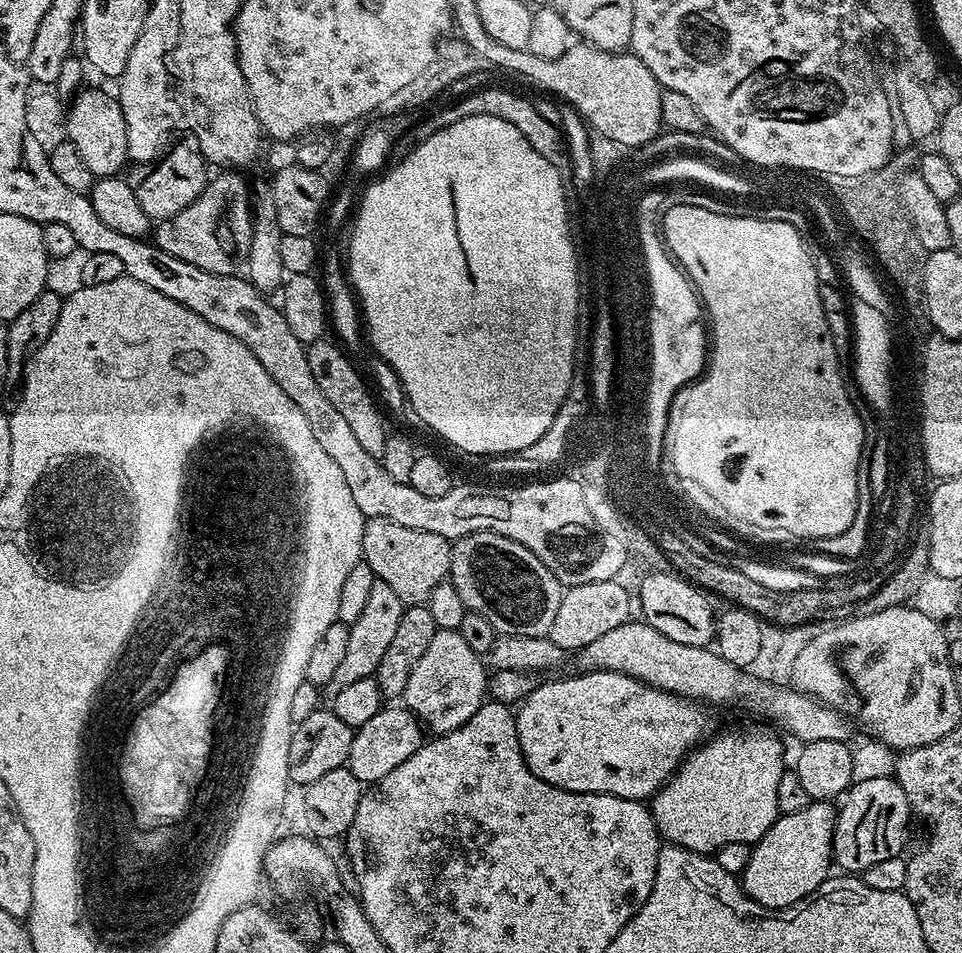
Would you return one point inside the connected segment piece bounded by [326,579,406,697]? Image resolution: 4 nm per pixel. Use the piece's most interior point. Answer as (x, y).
(370, 637)

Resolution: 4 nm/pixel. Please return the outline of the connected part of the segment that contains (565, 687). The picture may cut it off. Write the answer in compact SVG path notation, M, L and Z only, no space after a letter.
M586 672L575 675L568 676L565 680L552 680L549 684L537 683L533 692L519 705L520 712L518 708L515 713L520 753L524 755L526 766L535 776L542 778L542 782L550 782L550 786L558 786L567 792L608 792L618 798L641 802L647 801L655 796L656 791L663 784L668 783L668 779L676 773L676 769L684 761L684 757L693 748L705 743L706 737L713 731L713 729L711 730L712 720L708 717L709 709L703 703L688 700L684 696L675 696L672 692L663 692L654 686L644 684L640 680L635 680L626 674L618 674L617 672Z

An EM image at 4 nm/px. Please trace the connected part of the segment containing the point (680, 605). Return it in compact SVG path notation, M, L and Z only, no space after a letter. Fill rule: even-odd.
M671 571L648 572L640 580L638 612L644 623L654 626L658 634L666 634L666 638L674 638L674 642L682 642L682 646L707 648L713 643L718 616L715 611L712 613L711 602L713 603L689 580Z

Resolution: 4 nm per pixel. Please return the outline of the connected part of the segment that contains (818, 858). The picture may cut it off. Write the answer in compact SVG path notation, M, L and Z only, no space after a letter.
M813 800L802 810L777 816L770 830L752 845L750 862L742 874L744 893L767 908L789 908L818 890L834 868L832 839L837 811L835 803Z

